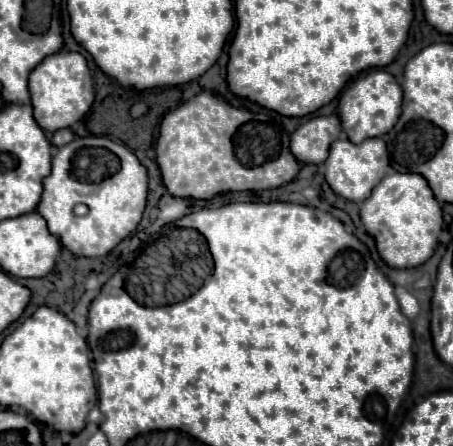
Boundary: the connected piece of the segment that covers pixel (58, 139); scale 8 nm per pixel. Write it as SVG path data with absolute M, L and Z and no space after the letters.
M61 129L61 131L55 131L51 135L51 145L53 147L63 147L63 145L67 145L73 139L75 139L75 133L71 129Z

